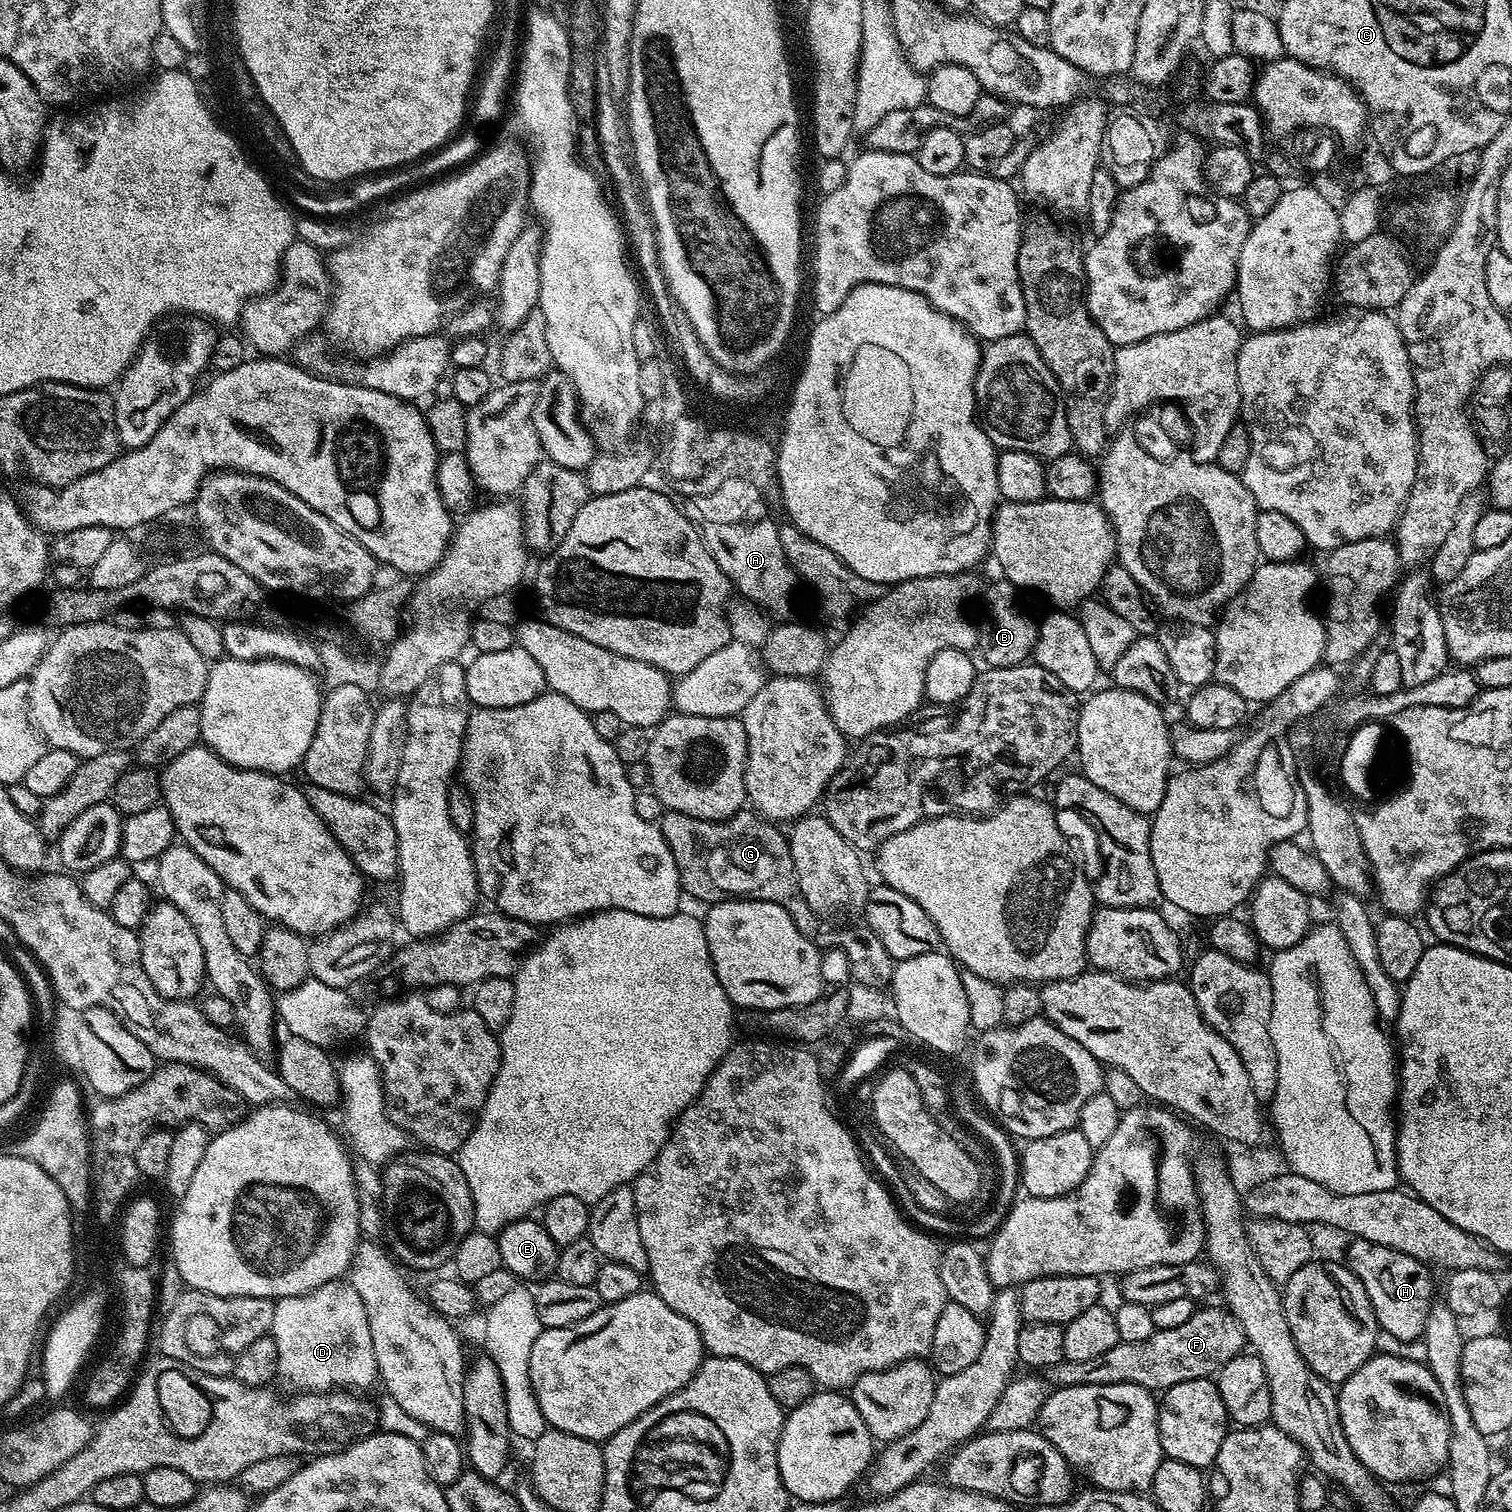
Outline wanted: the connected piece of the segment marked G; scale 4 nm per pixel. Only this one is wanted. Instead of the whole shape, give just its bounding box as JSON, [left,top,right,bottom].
[658,810,822,938]

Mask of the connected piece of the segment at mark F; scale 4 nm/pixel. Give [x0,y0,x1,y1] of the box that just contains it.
[1042,1307,1246,1390]

